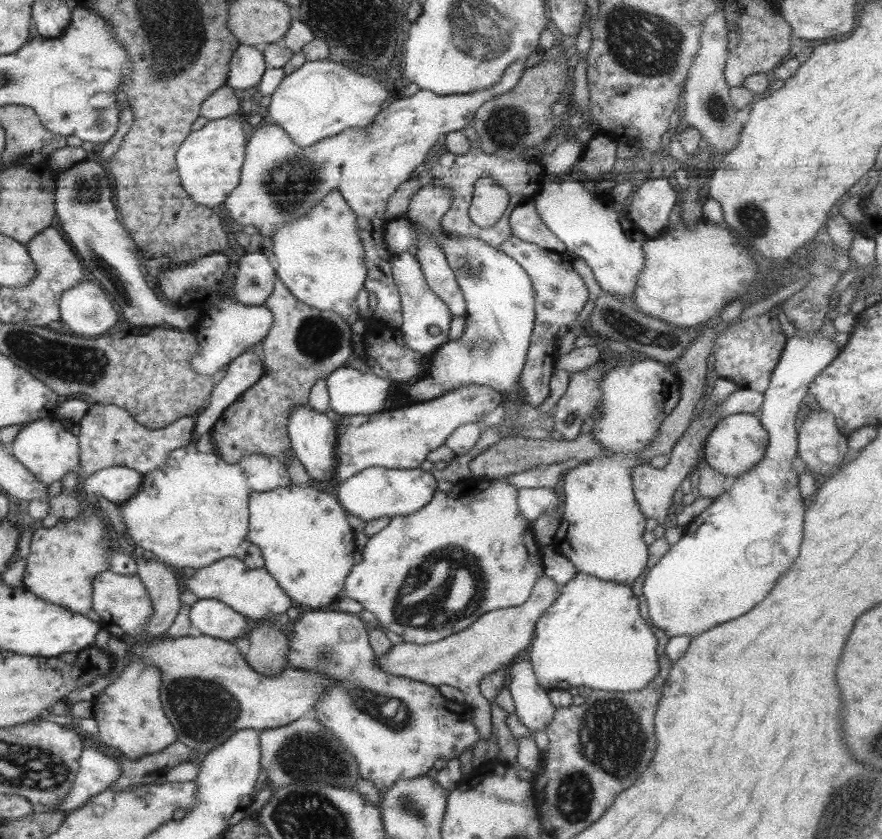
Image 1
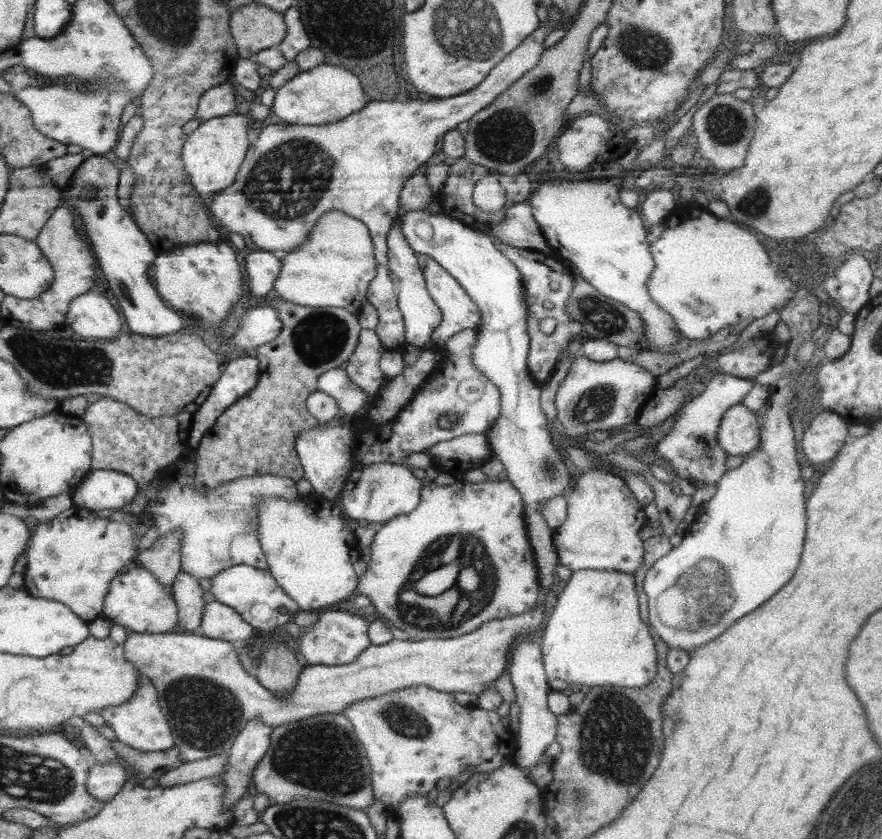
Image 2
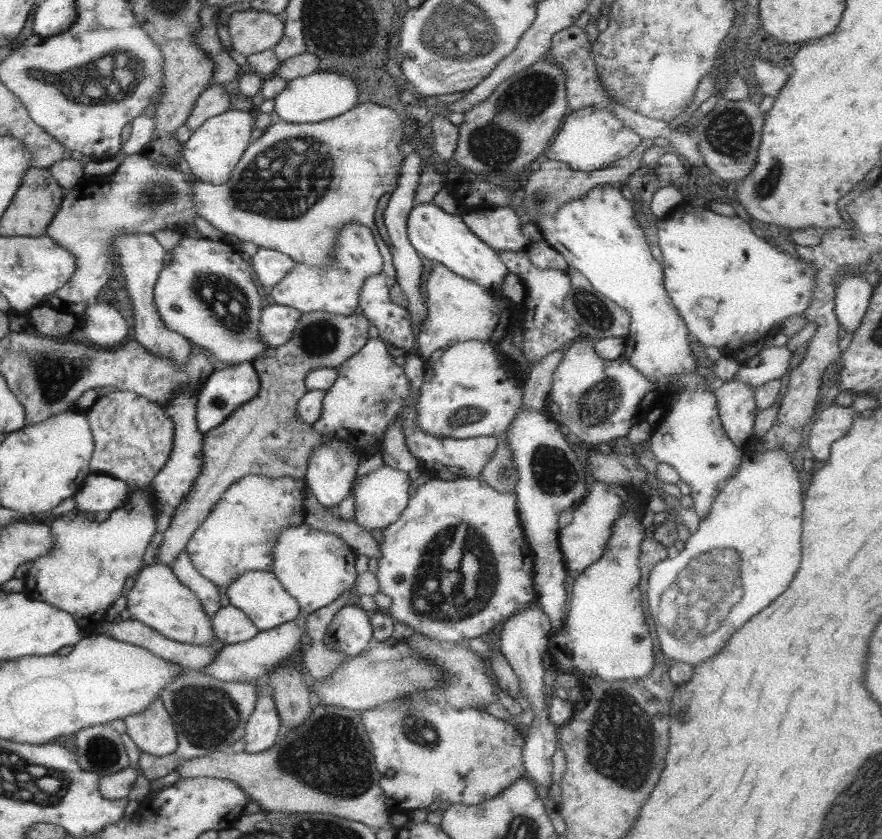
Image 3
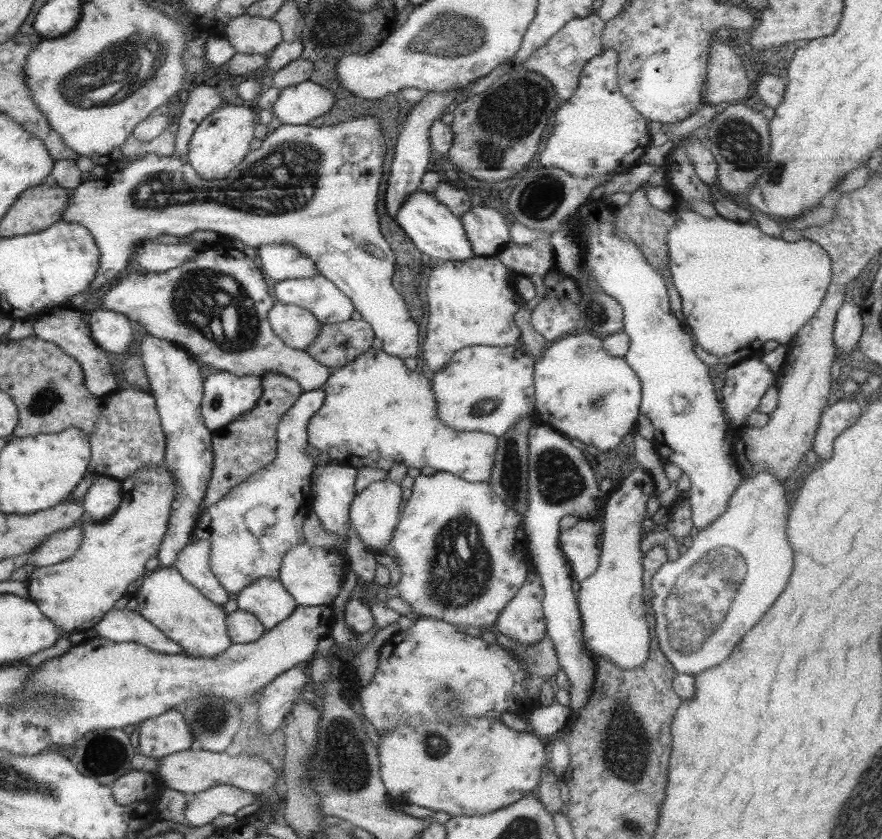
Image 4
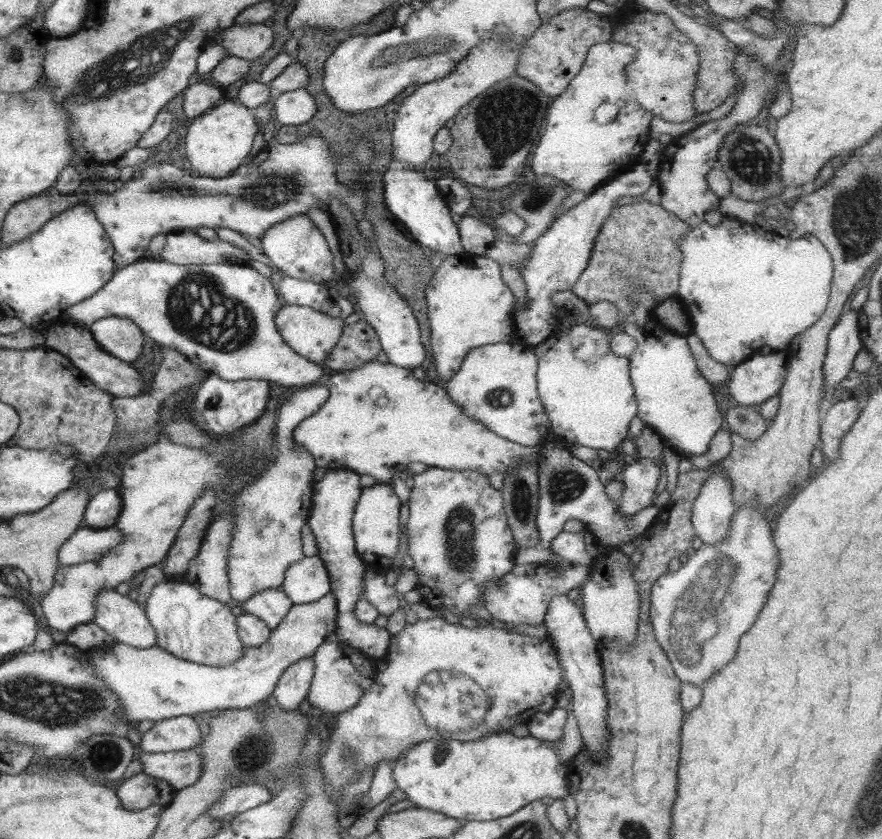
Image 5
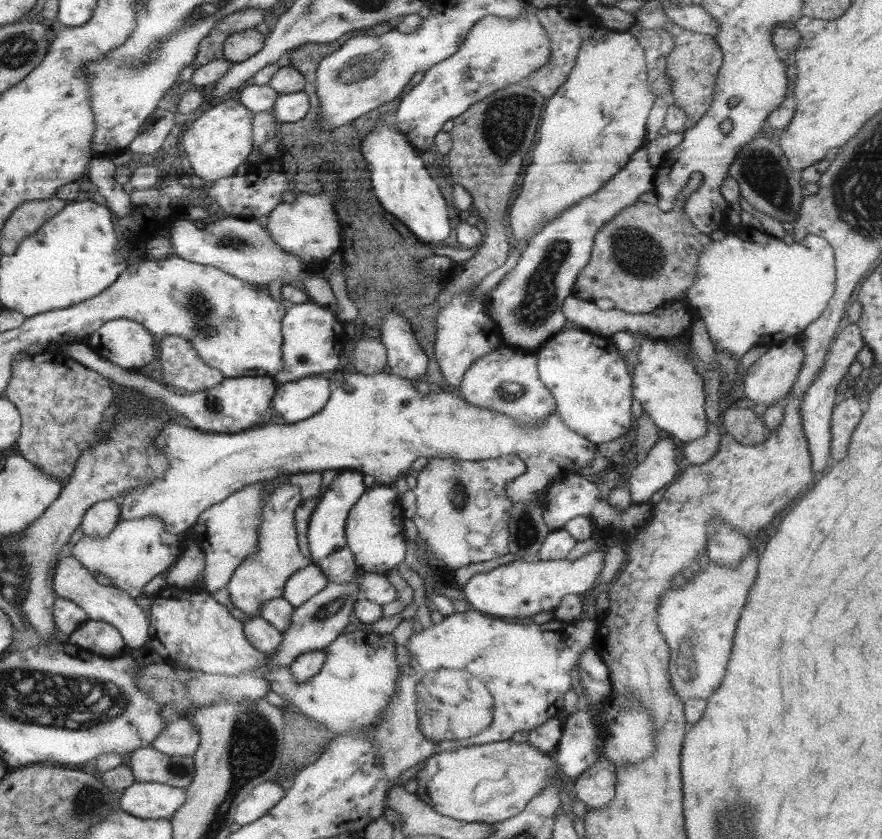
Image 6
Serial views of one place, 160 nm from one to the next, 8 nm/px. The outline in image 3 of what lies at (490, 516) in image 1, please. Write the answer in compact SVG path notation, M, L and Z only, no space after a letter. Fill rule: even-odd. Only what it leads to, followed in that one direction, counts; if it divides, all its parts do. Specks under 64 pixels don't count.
M433 474L424 484L417 487L416 494L408 501L408 506L402 511L400 519L384 528L382 541L379 542L379 547L382 553L382 556L378 558L378 572L376 574L380 586L379 591L389 596L392 601L391 607L388 608L386 612L388 612L396 622L406 624L406 626L412 628L416 633L426 635L436 642L452 645L465 643L467 640L478 636L484 637L484 635L490 633L498 622L502 622L502 620L506 621L511 614L517 613L519 610L522 610L525 606L532 603L532 600L537 596L537 592L533 587L534 556L529 542L526 540L522 526L520 525L517 496L514 492L500 492L494 490L494 488L488 486L488 483L481 477L458 477L455 480L444 481ZM452 536L454 536L453 541L450 539ZM463 544L465 547L470 548L468 550L474 555L468 552L465 553L462 558ZM444 549L446 550L444 551Z

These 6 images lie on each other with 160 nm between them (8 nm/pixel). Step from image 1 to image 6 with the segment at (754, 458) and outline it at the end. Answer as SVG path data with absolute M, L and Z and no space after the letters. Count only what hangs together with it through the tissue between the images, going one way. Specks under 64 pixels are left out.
M798 337L787 338L782 344L766 349L761 358L757 358L745 371L743 385L746 398L755 404L774 405L779 401L784 402L798 379L803 360L803 344Z

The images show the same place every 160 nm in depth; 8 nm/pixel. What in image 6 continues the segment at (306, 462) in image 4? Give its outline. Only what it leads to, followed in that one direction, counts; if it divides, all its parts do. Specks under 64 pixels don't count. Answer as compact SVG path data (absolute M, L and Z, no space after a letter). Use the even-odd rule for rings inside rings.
M305 377L278 386L271 406L287 423L297 423L318 414L329 401L330 395L326 378ZM280 484L274 493L268 496L261 508L260 527L257 530L257 551L245 557L244 562L236 567L227 584L230 600L250 617L260 615L261 606L268 600L283 596L286 581L297 570L311 563L299 549L294 513L304 500L299 486Z

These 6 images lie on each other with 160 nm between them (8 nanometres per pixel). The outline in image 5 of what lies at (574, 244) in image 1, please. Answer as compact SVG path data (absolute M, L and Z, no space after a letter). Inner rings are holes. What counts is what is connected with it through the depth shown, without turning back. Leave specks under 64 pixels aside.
M637 284L629 296L628 302L632 304L632 313L628 317L622 318L618 330L631 336L637 342L637 347L629 356L629 376L637 400L638 418L645 425L653 427L661 436L663 444L674 450L679 456L688 458L700 456L708 452L710 440L720 428L725 426L724 417L720 413L718 403L712 393L712 386L698 370L687 337L670 331L654 318L654 308L660 304L658 299L645 290L641 284ZM719 462L710 465L711 474L693 502L691 522L703 544L718 544L727 539L737 507L732 500L732 483Z

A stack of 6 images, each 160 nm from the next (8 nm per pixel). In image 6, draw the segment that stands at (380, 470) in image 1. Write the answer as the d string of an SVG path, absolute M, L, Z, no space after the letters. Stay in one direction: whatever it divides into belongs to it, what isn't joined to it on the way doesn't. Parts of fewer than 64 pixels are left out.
M378 484L366 492L349 510L346 520L347 547L355 556L355 565L361 572L387 574L405 560L406 543L402 530L407 515L400 502L400 494L391 486Z

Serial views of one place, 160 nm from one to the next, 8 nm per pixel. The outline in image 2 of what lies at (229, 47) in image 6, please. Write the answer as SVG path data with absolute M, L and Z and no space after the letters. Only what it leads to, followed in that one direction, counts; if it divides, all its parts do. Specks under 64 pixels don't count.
M255 1L243 5L231 13L229 31L232 33L239 58L252 58L254 54L268 48L276 48L286 36L286 23L283 13Z

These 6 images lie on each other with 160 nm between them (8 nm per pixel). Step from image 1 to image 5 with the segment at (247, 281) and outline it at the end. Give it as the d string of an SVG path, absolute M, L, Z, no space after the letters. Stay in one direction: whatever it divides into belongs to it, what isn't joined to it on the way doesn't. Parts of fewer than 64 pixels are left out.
M308 215L290 217L271 226L270 229L266 229L258 245L274 266L280 270L280 276L320 284L333 283L334 256L330 252L324 235Z

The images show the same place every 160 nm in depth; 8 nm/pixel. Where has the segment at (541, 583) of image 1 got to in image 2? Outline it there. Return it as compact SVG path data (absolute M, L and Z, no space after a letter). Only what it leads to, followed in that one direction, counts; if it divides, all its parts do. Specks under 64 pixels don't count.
M533 606L516 616L493 618L485 622L478 630L447 639L426 639L414 641L412 639L392 639L383 645L370 645L364 649L354 662L338 665L308 665L304 664L298 682L287 696L275 696L264 688L258 679L250 675L238 659L239 652L230 642L216 638L208 638L195 632L176 632L168 634L137 633L129 631L124 647L124 656L141 672L147 676L157 690L159 707L164 719L172 730L175 748L180 751L183 763L202 760L229 752L236 736L254 718L260 720L272 730L304 718L319 714L338 714L347 709L353 702L388 694L410 686L424 685L440 692L468 692L480 694L484 684L494 682L506 670L506 655L510 646L520 638L536 631L544 620L544 606Z

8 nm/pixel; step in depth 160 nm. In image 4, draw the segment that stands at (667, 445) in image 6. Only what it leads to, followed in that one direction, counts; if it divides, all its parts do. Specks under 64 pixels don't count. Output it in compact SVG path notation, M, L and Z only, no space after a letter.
M636 468L628 474L625 478L623 478L620 483L616 485L616 489L610 492L606 497L605 504L605 516L603 523L603 533L601 534L601 555L599 556L599 565L597 569L594 571L592 576L581 580L579 582L580 589L576 592L577 595L577 603L580 611L580 618L582 618L582 624L584 624L584 644L586 644L586 648L592 652L592 654L600 654L600 656L606 656L606 658L610 658L616 666L620 666L621 669L635 669L638 666L643 665L646 662L646 659L649 655L649 646L650 646L650 634L648 634L648 621L646 618L646 609L644 606L643 596L642 596L642 576L643 576L643 553L640 551L640 542L643 540L643 536L640 533L642 522L648 518L646 512L646 503L650 500L650 497L656 495L655 486L651 477L651 474L646 469Z

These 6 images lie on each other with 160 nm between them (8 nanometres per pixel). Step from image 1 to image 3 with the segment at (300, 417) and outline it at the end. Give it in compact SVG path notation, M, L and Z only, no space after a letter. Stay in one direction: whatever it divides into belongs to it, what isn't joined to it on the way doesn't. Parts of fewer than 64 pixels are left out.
M331 438L329 443L321 444L313 450L304 478L306 487L312 491L320 504L326 508L335 509L354 488L359 458L359 451L349 442Z

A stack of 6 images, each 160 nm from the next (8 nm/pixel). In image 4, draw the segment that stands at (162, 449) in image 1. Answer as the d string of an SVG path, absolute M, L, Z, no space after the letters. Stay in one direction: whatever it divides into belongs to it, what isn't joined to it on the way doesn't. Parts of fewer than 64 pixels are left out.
M140 389L116 390L100 397L100 400L100 418L94 432L89 435L90 473L122 481L140 469L164 464L167 440L161 427L155 396L142 393Z

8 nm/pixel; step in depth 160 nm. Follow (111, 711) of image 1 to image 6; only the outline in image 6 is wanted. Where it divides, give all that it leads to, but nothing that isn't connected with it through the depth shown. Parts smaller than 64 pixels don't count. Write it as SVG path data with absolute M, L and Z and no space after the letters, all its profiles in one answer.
M183 715L183 718L176 722L166 722L166 727L154 739L151 747L168 756L192 757L199 743L198 730L191 720Z

